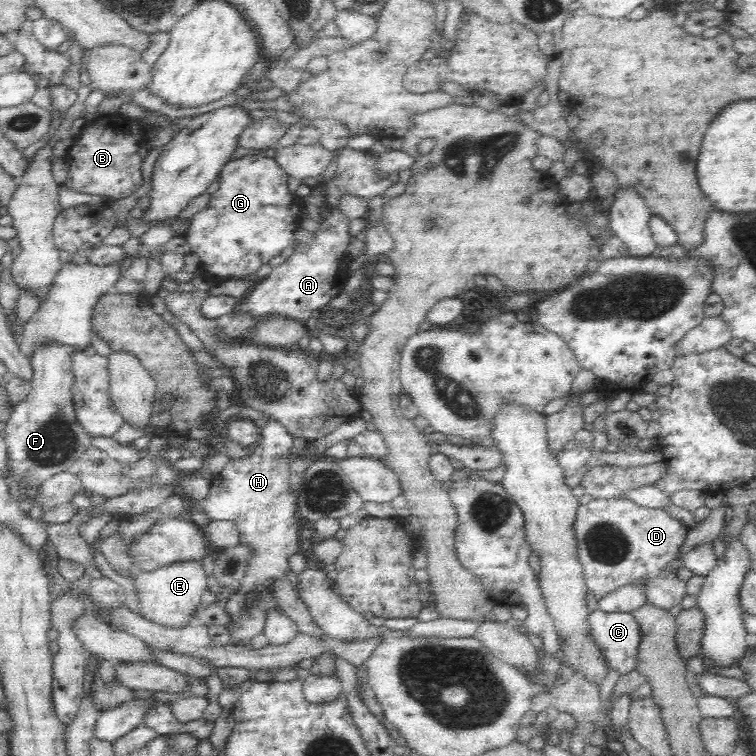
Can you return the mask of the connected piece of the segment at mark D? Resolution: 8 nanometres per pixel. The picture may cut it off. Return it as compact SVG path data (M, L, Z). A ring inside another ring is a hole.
M596 498L586 506L580 505L575 520L578 557L584 565L584 579L594 602L600 603L610 592L624 586L639 586L645 602L664 611L680 604L687 594L686 581L678 577L680 567L672 567L686 543L689 528L681 520L673 518L663 508L643 508L622 498Z

